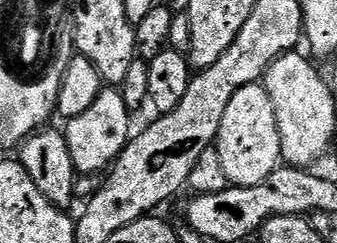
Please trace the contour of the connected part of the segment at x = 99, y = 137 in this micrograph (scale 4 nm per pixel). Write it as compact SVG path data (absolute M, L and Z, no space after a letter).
M116 88L101 89L98 100L82 112L82 116L67 119L62 133L70 148L70 158L74 160L77 175L99 175L99 170L107 171L112 163L127 148L132 130L133 115L128 109L123 93Z

